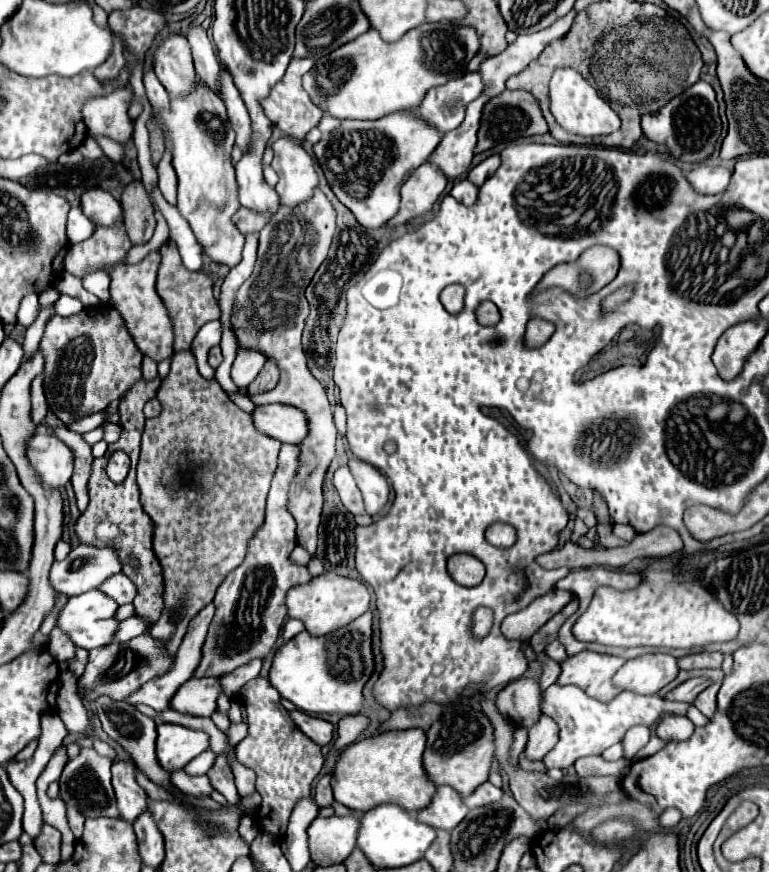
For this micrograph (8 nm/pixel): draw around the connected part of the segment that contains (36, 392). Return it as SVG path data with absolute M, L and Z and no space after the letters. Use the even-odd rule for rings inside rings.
M42 376L34 378L32 382L32 388L30 388L30 396L32 396L32 422L34 424L40 424L48 412L48 406L46 406L46 398L44 398L44 390L42 390Z

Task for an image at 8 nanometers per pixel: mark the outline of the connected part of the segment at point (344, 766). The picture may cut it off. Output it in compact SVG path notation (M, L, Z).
M420 728L412 730L392 730L374 734L356 744L350 744L338 758L332 778L332 790L336 802L346 808L364 814L378 804L392 802L408 812L418 812L426 808L434 794L436 786L426 774L422 754L426 748L426 732Z

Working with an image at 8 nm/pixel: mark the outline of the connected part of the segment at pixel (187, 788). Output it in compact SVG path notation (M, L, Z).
M174 770L170 772L170 780L178 790L192 796L210 796L212 792L212 784L208 776L190 776L184 770Z

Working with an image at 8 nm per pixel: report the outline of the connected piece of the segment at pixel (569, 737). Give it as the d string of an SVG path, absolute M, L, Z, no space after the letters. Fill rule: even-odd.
M552 684L550 688L546 688L550 692L546 692L546 700L542 704L542 712L550 714L558 726L560 726L560 740L558 744L542 758L544 766L550 768L560 768L566 770L570 766L574 766L574 762L582 756L594 756L594 754L602 754L606 748L610 748L612 744L622 742L624 734L632 728L632 726L652 726L662 714L686 714L688 704L680 704L680 702L668 702L664 698L654 696L638 696L634 692L620 692L614 700L602 704L594 698L590 698L586 692L582 692L578 686L558 686Z

